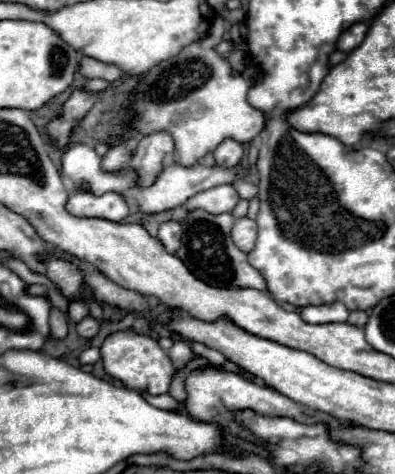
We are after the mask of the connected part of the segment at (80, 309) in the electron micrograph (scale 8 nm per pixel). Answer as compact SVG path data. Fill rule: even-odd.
M72 302L72 304L70 304L70 310L68 310L68 316L70 316L70 320L72 320L74 324L78 324L82 318L88 316L86 304L84 304L84 302Z

